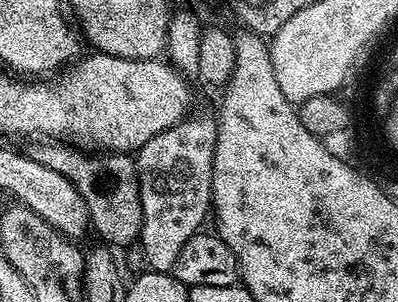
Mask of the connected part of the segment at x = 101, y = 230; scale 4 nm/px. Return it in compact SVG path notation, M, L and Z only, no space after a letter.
M40 139L29 144L26 152L30 159L58 171L78 187L82 203L86 203L91 228L101 237L101 242L109 246L133 245L140 239L142 231L142 199L139 197L139 175L136 162L127 153L96 151L87 157L87 152L55 139Z

